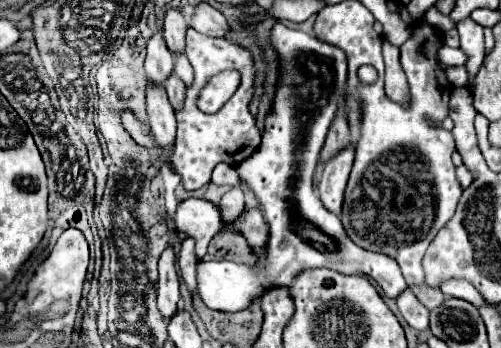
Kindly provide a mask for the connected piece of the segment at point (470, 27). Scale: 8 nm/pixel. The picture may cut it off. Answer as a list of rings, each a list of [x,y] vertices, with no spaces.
[[[468,17],[468,19],[462,19],[456,29],[460,33],[460,47],[468,55],[466,69],[472,81],[476,71],[480,69],[480,63],[484,61],[484,27],[480,27],[476,21]]]

